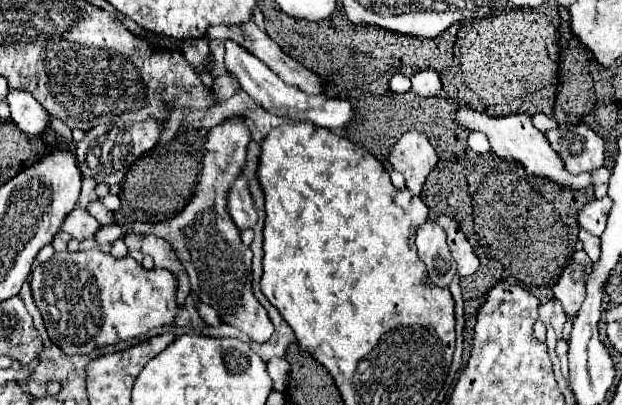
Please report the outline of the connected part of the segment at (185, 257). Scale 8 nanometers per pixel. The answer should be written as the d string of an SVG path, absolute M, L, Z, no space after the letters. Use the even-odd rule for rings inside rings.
M227 119L209 131L205 143L205 157L203 157L203 171L199 187L191 199L191 203L171 221L159 225L105 225L99 227L93 239L99 245L111 245L115 239L135 233L145 235L153 233L163 237L173 251L177 253L181 265L189 273L191 291L199 297L199 301L217 309L223 323L237 327L245 335L251 337L255 343L267 343L273 335L273 323L267 317L265 307L255 299L251 289L251 249L241 241L239 229L233 225L225 205L227 205L227 189L237 179L245 165L245 151L251 137L247 127L239 119Z

